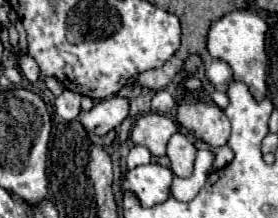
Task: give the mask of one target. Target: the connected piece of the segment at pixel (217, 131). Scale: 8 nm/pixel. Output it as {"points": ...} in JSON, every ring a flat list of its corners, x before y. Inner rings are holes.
{"points":[[183,100,177,106,175,114,181,128,193,132,193,136,205,140,211,146,223,146,229,140,229,120,225,112,217,106,209,106,197,100]]}

